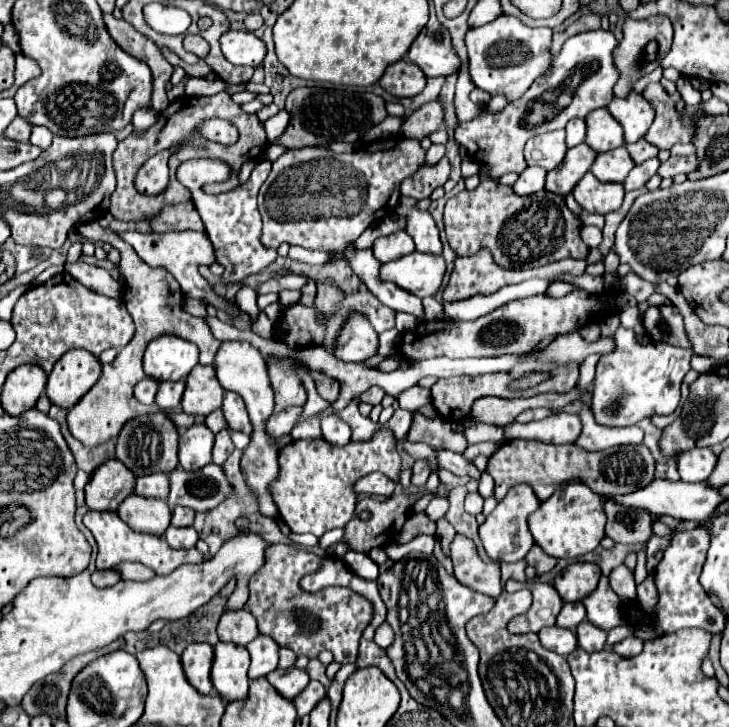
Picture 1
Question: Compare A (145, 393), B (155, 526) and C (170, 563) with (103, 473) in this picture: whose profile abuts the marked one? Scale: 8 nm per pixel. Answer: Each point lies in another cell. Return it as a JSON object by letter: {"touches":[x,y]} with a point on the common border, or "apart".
{"A":"apart","B":{"touches":[123,500]},"C":{"touches":[103,511]}}

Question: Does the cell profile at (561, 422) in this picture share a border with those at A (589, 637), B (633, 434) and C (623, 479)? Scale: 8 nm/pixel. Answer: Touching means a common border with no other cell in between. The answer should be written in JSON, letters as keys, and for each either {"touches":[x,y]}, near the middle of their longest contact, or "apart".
{"A":"apart","B":{"touches":[580,429]},"C":{"touches":[539,441]}}

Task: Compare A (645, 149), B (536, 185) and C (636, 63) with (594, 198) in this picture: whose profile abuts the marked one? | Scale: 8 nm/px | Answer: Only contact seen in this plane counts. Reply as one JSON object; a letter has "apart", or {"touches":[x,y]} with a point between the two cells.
{"A":"apart","B":"apart","C":"apart"}

